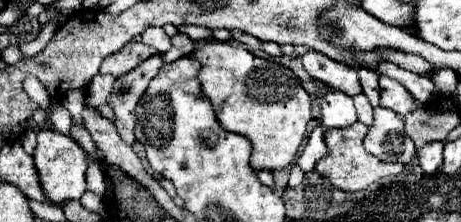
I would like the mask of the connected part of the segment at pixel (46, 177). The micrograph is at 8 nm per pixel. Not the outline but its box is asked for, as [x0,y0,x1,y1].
[34,131,86,205]

